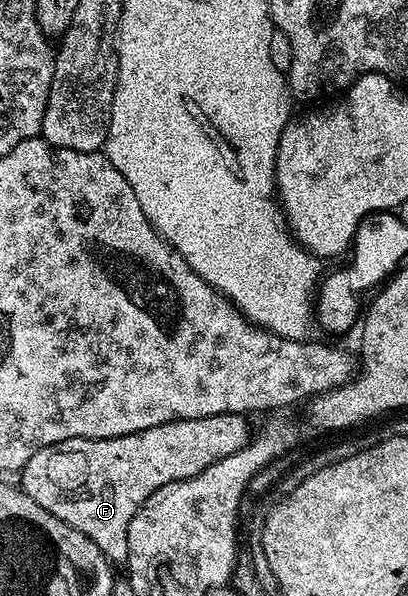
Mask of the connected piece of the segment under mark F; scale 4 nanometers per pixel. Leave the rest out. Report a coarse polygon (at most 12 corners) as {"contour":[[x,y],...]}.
{"contour":[[241,413],[38,449],[21,488],[112,563],[165,483],[247,446]]}

